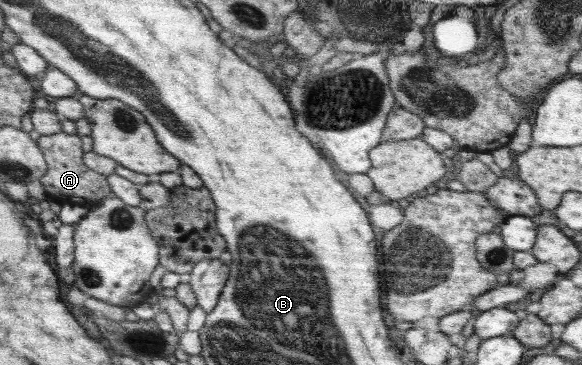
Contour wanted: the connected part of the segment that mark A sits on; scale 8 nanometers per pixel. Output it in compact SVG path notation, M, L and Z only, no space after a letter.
M59 132L50 136L39 138L39 148L44 153L47 165L47 174L40 179L49 199L59 203L79 204L81 206L96 205L105 197L112 195L107 177L104 174L94 172L83 164L84 152L82 138L78 135Z

